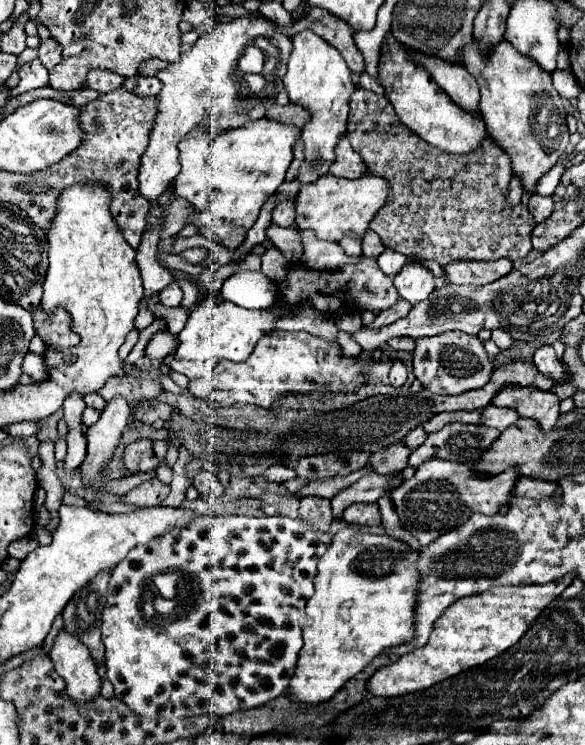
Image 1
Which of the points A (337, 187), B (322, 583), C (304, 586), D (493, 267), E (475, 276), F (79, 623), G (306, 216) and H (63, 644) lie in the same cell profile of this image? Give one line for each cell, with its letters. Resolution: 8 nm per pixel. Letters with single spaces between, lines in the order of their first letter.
A G
B
C
D E
F
H

